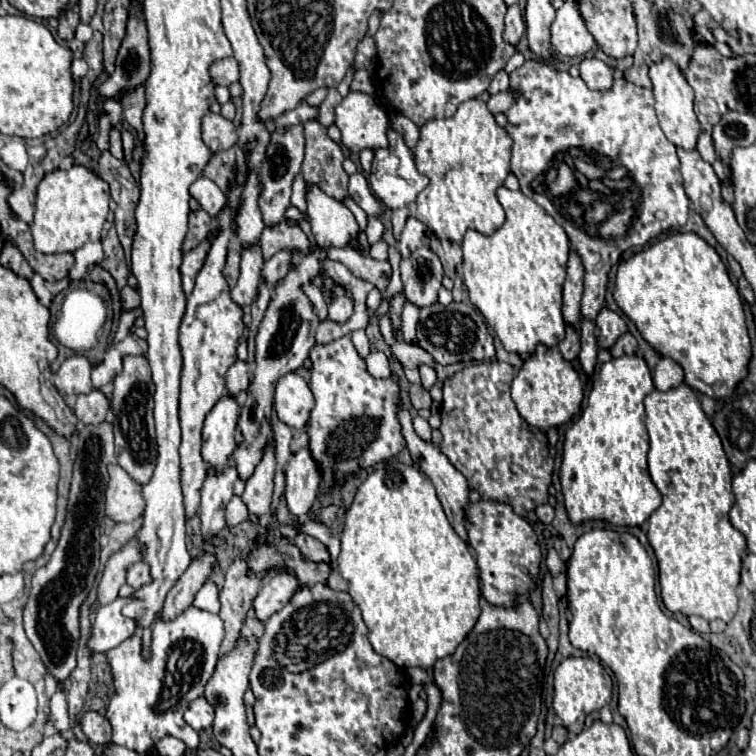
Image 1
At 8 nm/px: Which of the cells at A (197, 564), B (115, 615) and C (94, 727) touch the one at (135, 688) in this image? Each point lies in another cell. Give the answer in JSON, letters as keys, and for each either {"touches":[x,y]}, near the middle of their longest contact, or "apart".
{"A":{"touches":[177,614]},"B":{"touches":[121,642]},"C":{"touches":[110,726]}}

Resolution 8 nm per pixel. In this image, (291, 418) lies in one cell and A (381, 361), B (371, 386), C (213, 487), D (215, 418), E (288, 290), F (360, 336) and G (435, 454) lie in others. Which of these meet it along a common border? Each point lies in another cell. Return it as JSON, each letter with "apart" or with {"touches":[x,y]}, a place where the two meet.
{"A":"apart","B":{"touches":[313,402]},"C":"apart","D":"apart","E":{"touches":[276,385]},"F":"apart","G":"apart"}

